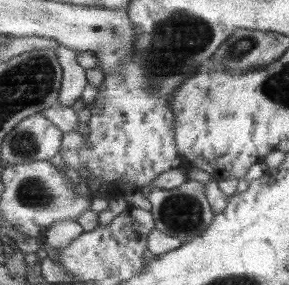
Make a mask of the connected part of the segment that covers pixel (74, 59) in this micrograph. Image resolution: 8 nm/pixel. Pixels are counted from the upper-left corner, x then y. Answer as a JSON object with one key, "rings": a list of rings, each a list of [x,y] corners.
{"rings":[[[64,45],[56,51],[64,70],[64,80],[59,102],[65,106],[73,106],[81,98],[85,86],[89,84],[87,82],[87,74],[85,74],[85,69],[79,65],[78,51],[69,49]]]}

